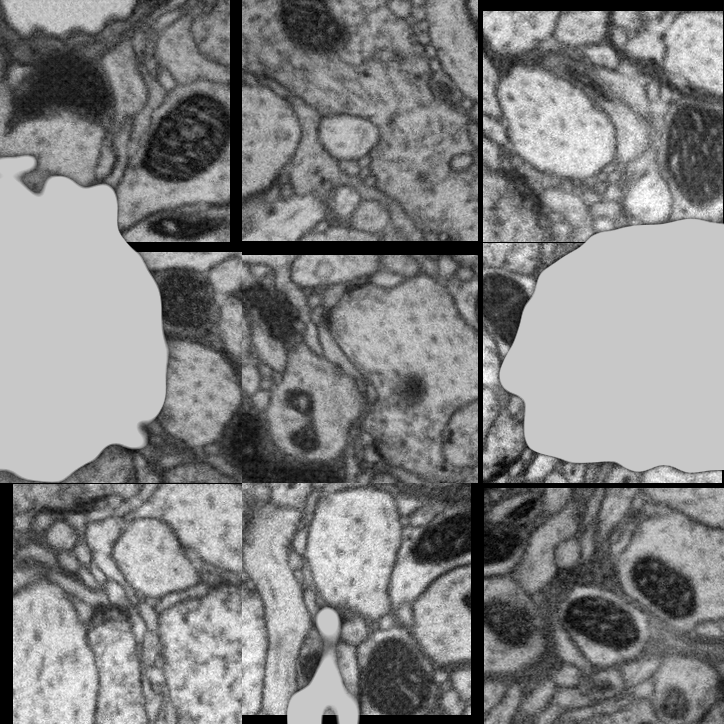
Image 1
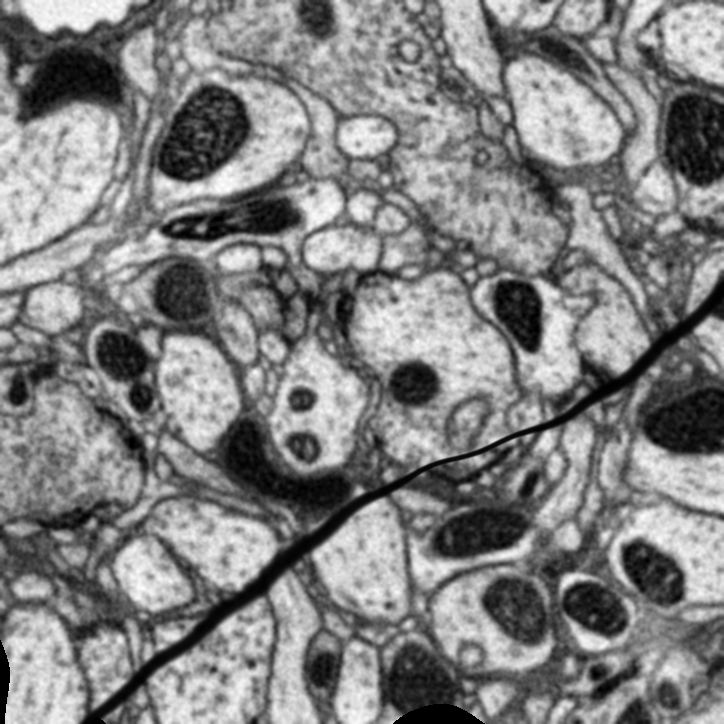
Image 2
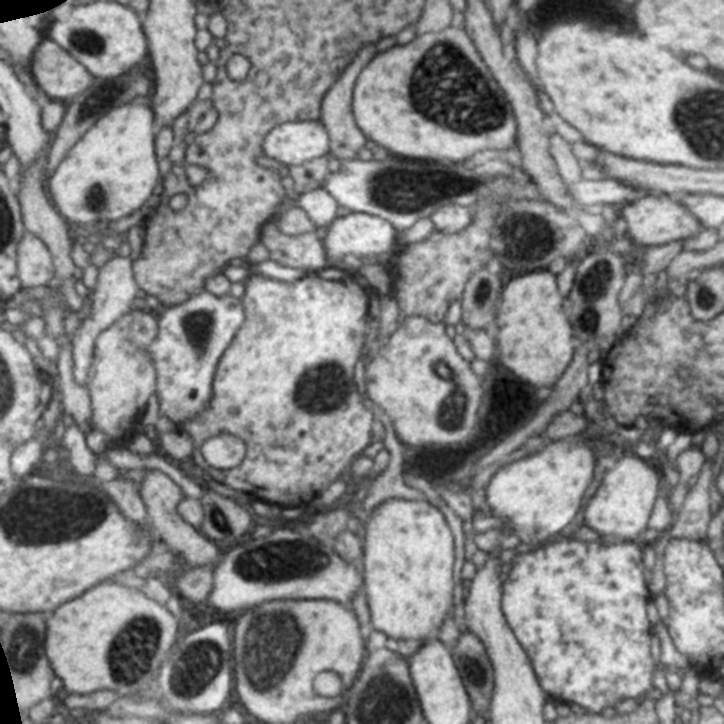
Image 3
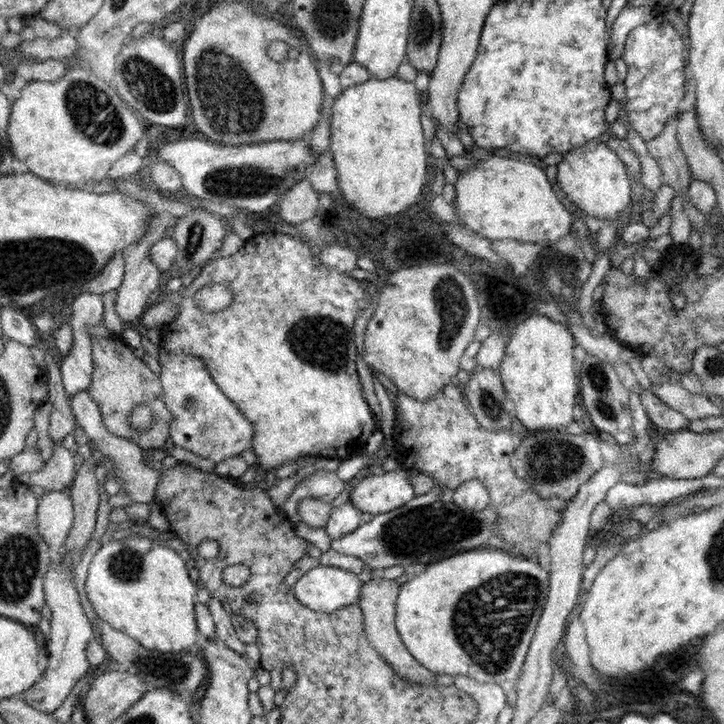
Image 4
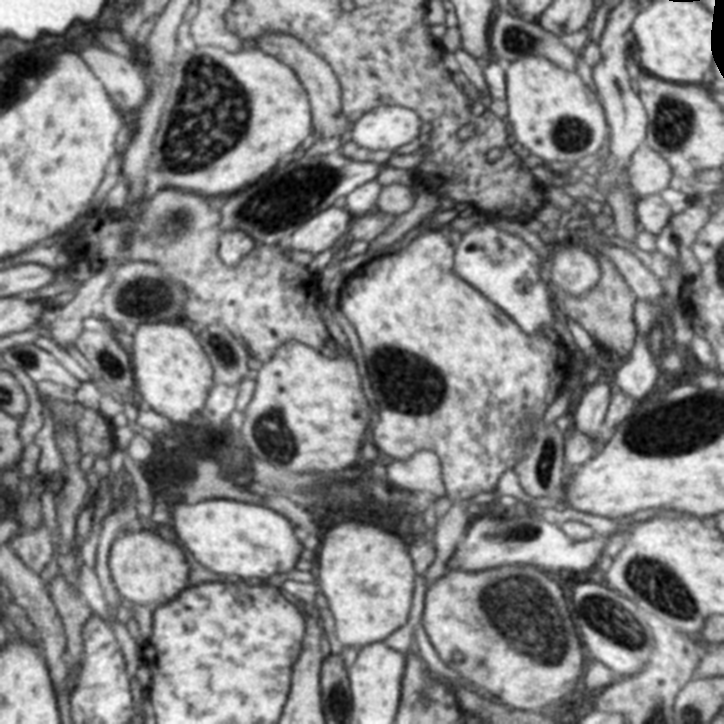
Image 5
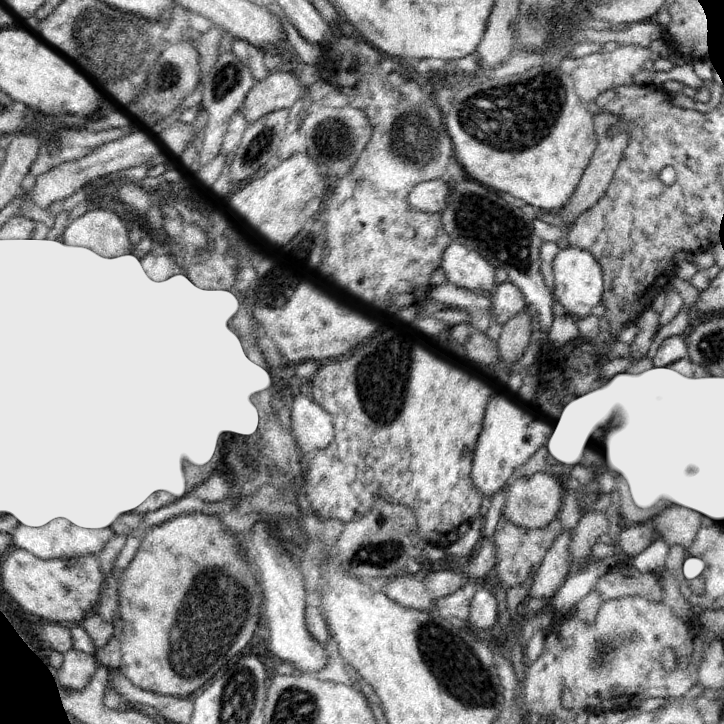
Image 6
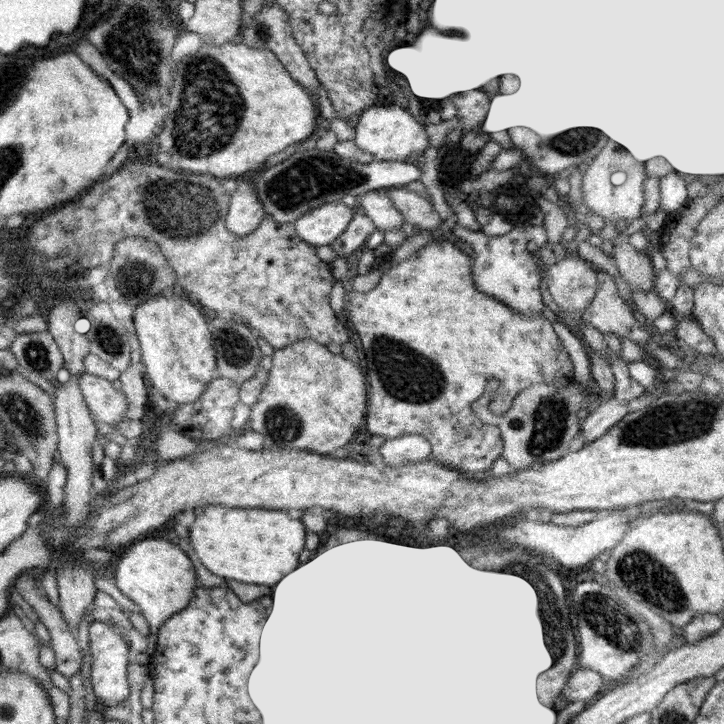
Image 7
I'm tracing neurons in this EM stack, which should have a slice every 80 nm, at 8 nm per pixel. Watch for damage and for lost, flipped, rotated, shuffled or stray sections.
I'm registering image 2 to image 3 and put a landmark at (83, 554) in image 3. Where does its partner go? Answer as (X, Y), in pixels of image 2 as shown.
(672, 465)

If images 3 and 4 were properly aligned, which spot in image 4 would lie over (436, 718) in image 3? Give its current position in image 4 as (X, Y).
(379, 0)

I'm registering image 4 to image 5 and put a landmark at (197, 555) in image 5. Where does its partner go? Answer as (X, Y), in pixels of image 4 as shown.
(545, 184)

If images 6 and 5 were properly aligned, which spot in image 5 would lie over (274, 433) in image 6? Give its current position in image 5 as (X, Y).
(405, 500)

